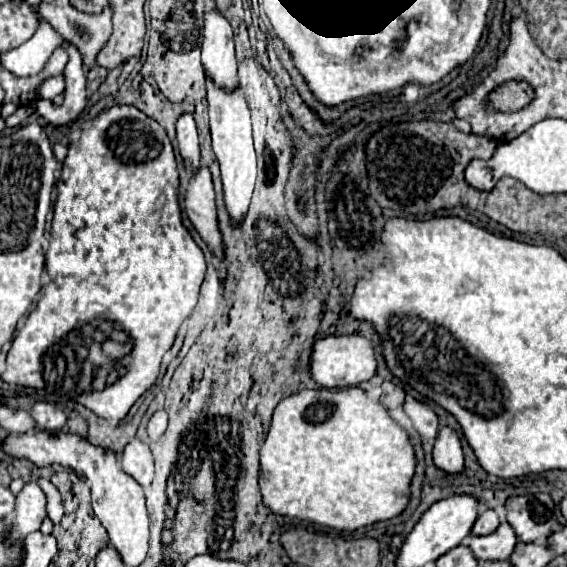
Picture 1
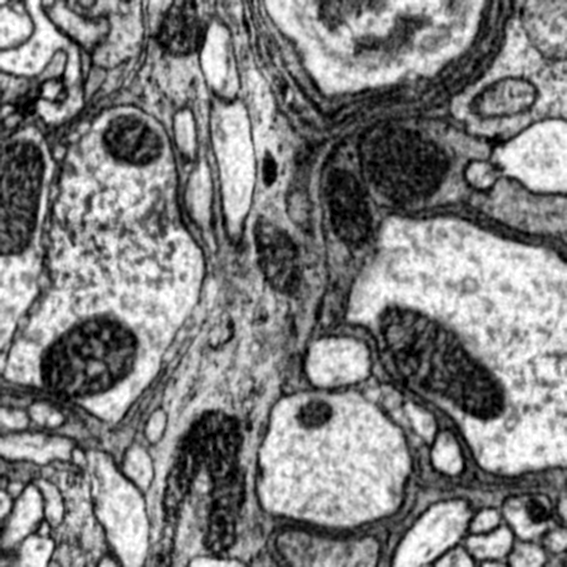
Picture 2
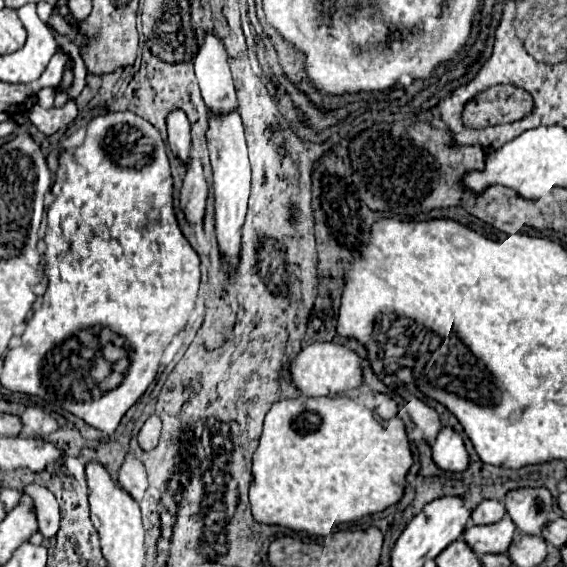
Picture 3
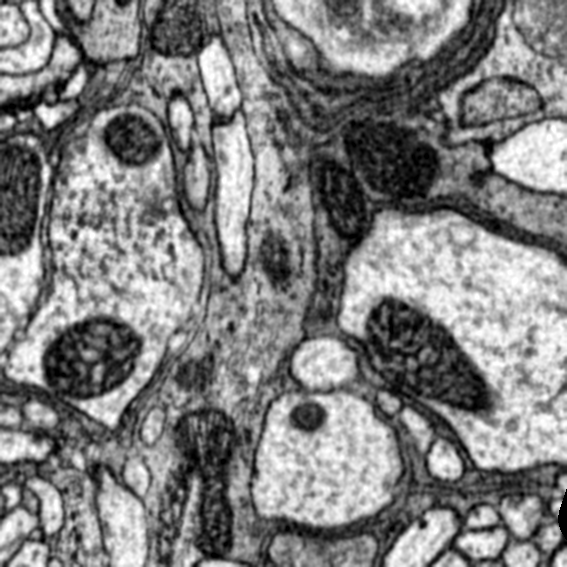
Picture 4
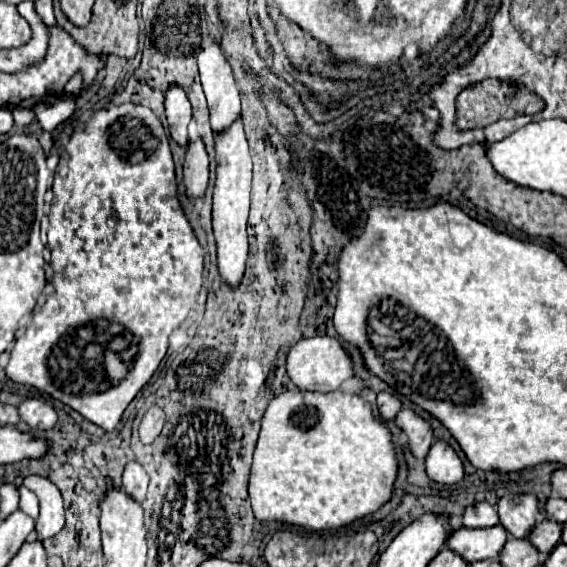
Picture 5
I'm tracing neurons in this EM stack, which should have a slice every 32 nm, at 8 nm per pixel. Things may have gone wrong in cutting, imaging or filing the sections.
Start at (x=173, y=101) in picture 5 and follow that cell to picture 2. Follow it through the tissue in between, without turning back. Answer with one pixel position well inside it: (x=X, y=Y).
(x=185, y=128)

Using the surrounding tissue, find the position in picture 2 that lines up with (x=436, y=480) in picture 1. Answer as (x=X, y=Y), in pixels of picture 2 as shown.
(x=436, y=480)

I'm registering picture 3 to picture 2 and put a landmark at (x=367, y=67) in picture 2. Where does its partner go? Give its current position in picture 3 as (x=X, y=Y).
(x=363, y=74)

